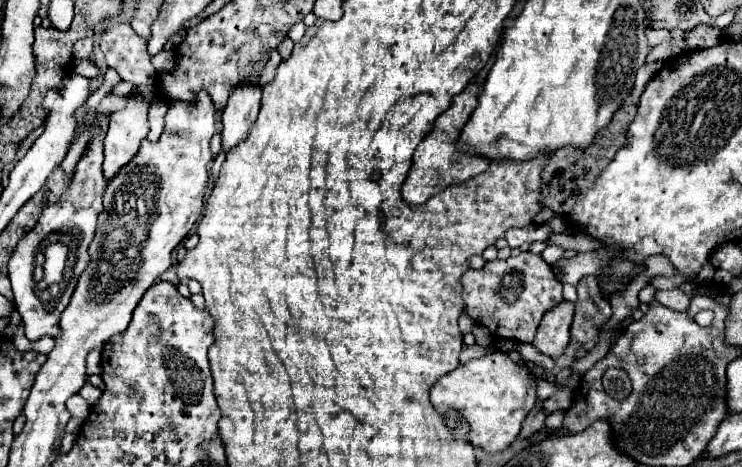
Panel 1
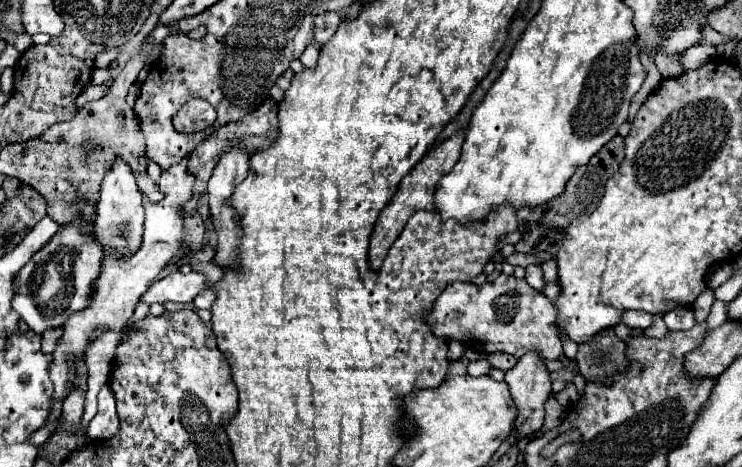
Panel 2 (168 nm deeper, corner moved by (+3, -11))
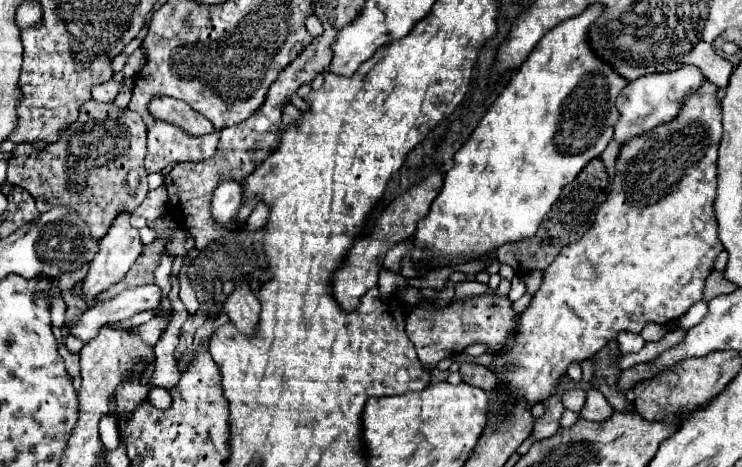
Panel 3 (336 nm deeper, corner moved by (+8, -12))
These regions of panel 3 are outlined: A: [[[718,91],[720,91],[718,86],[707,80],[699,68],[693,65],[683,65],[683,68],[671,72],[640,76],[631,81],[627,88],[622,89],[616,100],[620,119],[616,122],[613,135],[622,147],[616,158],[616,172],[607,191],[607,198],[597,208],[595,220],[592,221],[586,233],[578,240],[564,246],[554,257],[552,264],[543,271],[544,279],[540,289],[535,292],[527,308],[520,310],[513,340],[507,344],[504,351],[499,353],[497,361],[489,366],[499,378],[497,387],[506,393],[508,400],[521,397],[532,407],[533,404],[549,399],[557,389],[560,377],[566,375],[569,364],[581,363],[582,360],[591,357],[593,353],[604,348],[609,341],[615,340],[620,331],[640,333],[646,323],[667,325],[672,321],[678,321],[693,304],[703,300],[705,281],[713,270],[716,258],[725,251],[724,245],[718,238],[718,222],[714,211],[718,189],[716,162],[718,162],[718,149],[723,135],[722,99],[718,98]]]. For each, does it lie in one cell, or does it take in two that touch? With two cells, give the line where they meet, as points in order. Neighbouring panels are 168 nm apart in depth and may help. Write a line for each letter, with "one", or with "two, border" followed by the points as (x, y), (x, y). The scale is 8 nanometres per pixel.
A: two, border (706, 78), (682, 101), (673, 117), (657, 123), (648, 131), (632, 135), (623, 145)

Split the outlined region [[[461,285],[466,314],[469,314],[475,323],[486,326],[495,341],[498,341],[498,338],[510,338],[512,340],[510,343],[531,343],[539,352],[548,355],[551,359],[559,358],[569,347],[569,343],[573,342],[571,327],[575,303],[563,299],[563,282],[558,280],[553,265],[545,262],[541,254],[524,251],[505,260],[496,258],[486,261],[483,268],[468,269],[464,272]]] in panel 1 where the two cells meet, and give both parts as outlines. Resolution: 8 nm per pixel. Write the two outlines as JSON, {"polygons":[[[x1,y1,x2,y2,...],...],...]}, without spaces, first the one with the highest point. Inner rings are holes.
{"polygons":[[[529,251,505,260,486,261,480,269,468,269,461,285,466,314,486,326,495,341,510,338,510,343,533,342,544,314,563,299,563,282,558,280,553,265,545,262,541,254]],[[562,299,555,308,544,314,531,344,551,359,559,358,573,342,571,327,574,314,575,303]]]}

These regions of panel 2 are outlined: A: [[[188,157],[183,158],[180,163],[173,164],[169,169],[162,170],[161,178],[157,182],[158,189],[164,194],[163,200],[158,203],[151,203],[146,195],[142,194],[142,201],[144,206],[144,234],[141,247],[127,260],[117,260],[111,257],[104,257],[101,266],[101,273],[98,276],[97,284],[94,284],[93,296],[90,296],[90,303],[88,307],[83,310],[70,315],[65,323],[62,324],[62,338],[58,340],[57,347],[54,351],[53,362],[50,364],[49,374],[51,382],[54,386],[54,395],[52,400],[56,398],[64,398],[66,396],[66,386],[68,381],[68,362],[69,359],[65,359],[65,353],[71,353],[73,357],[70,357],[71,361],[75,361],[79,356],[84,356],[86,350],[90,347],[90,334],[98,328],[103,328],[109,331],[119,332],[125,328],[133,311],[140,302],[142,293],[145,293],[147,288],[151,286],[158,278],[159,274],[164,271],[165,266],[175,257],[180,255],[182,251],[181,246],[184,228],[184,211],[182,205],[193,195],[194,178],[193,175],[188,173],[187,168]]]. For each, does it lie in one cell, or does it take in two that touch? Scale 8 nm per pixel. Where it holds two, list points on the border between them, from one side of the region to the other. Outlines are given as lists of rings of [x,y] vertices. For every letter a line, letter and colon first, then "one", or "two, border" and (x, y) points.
A: one

